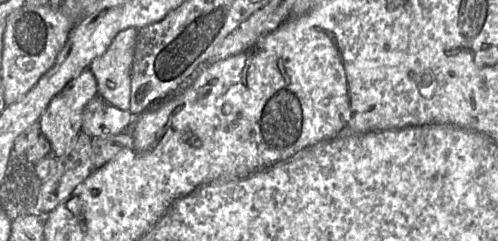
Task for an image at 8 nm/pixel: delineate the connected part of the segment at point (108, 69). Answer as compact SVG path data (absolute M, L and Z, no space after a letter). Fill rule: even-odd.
M138 29L119 32L107 51L95 58L90 70L98 85L98 95L120 110L130 110L132 65Z

